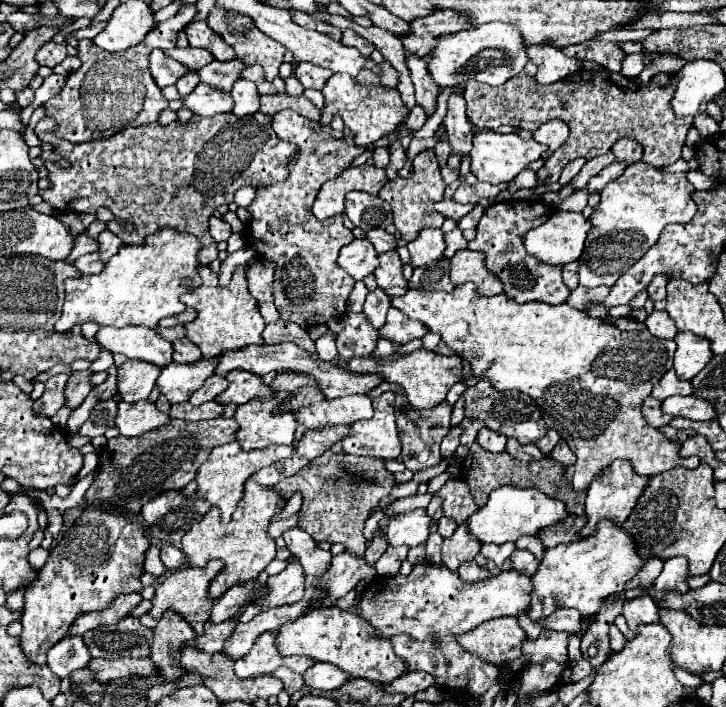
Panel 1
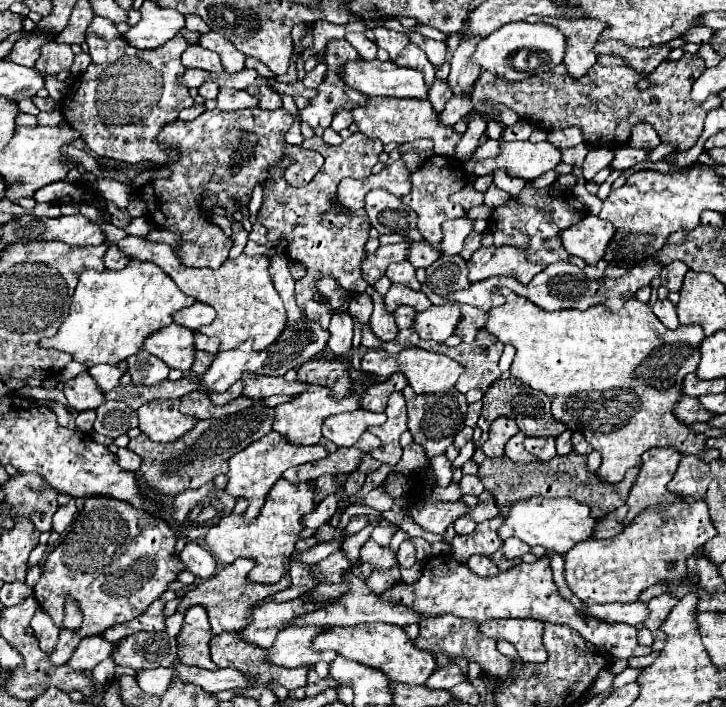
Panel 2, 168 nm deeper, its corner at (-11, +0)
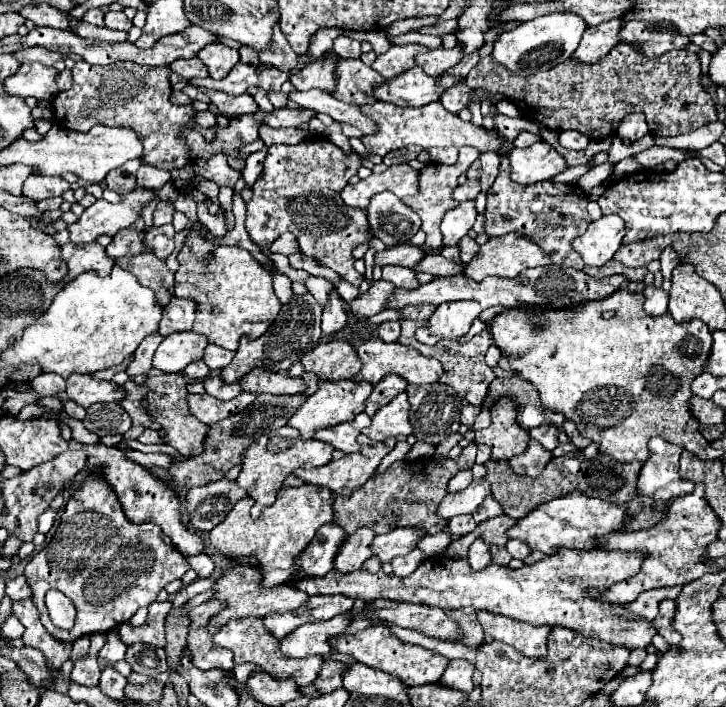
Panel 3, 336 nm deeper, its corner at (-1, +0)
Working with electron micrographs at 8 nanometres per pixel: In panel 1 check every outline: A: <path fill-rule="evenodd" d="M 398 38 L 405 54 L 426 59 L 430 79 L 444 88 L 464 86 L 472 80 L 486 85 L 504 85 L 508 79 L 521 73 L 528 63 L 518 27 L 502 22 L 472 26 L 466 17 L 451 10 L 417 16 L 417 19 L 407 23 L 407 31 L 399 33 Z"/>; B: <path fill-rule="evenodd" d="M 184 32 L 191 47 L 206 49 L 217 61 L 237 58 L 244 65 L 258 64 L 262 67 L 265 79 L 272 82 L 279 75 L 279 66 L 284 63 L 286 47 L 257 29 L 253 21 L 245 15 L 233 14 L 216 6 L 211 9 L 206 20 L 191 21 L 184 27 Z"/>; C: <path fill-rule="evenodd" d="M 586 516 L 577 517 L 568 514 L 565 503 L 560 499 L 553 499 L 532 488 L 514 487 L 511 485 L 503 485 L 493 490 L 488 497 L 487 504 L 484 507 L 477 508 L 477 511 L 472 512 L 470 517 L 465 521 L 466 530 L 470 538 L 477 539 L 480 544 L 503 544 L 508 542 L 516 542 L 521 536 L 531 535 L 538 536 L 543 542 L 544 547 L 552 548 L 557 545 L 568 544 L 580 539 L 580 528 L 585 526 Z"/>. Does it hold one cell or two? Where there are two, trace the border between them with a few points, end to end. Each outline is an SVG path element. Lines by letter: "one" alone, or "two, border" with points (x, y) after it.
A: two, border (472, 26), (458, 31), (439, 34), (431, 42), (432, 46), (424, 58)
B: two, border (206, 20), (208, 26), (234, 50), (236, 57)
C: two, border (568, 514), (564, 518), (544, 526), (537, 533), (538, 535)

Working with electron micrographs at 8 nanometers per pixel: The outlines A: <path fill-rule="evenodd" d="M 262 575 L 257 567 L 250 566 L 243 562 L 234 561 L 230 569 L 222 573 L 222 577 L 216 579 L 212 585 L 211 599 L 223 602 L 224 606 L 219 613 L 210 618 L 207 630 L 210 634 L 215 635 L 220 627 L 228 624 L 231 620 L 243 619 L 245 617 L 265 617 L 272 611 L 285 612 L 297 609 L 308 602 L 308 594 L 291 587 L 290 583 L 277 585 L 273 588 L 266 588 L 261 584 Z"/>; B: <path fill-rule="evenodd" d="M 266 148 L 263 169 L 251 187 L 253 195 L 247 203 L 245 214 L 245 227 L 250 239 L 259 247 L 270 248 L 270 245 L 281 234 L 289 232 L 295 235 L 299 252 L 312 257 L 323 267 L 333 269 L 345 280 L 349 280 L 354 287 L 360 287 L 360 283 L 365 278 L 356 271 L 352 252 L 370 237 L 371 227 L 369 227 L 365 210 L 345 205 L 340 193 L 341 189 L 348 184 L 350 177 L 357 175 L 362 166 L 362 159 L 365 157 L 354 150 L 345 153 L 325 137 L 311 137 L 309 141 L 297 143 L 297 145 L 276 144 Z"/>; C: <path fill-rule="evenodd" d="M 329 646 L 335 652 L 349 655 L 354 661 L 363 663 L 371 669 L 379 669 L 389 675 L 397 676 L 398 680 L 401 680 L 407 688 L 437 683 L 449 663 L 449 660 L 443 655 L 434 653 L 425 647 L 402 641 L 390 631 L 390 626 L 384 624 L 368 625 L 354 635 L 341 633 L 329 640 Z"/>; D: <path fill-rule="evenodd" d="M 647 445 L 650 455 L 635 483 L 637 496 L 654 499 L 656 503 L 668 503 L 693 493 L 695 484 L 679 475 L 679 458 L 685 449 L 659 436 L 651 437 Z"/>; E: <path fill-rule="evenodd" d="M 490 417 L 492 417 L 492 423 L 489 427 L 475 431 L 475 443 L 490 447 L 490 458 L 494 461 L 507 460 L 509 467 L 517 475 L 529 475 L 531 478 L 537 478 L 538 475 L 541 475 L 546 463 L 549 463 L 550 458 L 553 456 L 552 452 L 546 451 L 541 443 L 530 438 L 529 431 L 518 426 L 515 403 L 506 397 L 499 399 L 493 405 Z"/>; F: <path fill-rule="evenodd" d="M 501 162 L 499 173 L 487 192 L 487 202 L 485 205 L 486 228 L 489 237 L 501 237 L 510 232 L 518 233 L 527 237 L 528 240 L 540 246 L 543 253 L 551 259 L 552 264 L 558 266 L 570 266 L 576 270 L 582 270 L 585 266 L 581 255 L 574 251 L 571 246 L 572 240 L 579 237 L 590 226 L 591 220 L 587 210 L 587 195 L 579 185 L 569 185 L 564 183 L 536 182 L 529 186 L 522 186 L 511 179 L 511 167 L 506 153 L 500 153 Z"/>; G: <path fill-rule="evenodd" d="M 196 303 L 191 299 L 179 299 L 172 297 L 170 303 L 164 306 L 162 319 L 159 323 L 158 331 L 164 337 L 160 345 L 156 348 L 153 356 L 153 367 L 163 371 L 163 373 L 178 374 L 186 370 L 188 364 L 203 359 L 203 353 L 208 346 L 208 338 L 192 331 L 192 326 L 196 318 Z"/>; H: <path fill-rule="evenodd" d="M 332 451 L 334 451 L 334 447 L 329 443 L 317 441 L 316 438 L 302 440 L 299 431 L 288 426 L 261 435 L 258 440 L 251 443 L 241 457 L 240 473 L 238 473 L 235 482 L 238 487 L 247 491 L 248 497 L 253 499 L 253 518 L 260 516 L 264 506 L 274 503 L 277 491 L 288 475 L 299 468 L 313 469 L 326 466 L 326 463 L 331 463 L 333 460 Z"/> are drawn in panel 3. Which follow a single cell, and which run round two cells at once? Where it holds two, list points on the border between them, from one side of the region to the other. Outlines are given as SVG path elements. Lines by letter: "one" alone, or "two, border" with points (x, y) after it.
A: one
B: one
C: one
D: one
E: two, border (530, 438), (525, 449), (520, 454), (514, 454), (507, 460)
F: one
G: two, border (191, 330), (175, 331), (164, 337)
H: one

